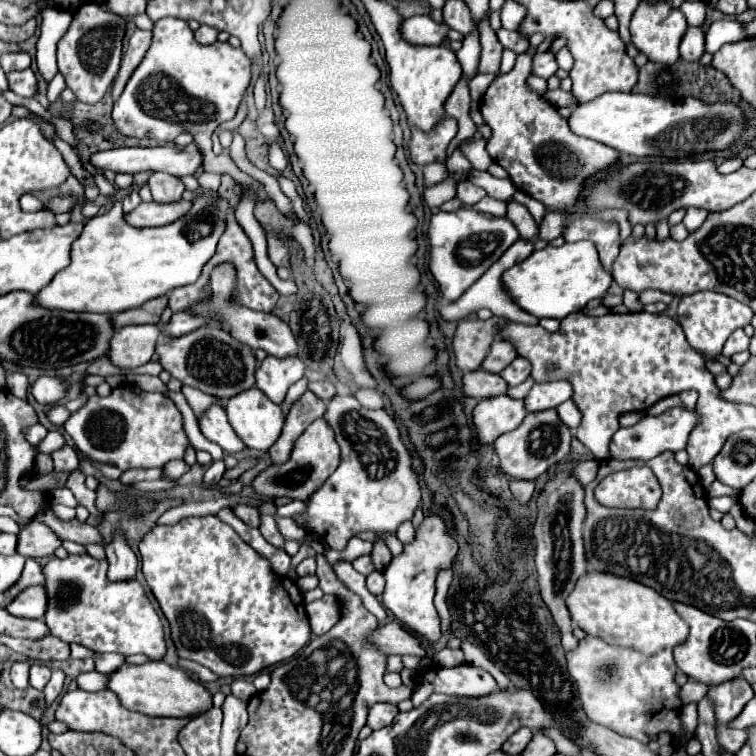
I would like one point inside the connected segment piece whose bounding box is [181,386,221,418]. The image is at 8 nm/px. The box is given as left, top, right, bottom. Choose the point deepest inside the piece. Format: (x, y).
(199, 401)

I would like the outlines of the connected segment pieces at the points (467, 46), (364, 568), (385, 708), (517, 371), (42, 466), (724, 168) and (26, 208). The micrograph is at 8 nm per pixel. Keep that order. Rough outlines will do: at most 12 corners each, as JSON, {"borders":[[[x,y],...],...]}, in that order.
{"borders":[[[479,34],[463,40],[457,58],[463,74],[475,76],[481,52]],[[359,556],[351,562],[357,572],[367,576],[373,572],[369,556]],[[375,704],[369,710],[367,726],[385,728],[397,716],[397,706]],[[527,358],[515,360],[501,372],[511,386],[531,374]],[[39,454],[35,460],[35,476],[53,472],[49,454]],[[739,156],[731,157],[718,165],[721,174],[729,174],[743,165]],[[23,194],[21,202],[23,212],[37,212],[43,208],[31,194]]]}

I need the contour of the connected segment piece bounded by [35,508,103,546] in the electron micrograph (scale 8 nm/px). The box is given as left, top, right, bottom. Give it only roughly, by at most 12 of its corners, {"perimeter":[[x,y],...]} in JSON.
{"perimeter":[[41,512],[35,520],[51,524],[63,538],[87,544],[103,544],[101,532],[87,524],[69,520],[61,522],[49,512]]}

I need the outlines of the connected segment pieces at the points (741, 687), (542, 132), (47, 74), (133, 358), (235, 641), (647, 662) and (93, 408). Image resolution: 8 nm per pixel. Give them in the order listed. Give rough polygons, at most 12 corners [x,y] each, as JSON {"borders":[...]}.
{"borders":[[[745,678],[709,688],[719,724],[729,724],[755,696]],[[529,52],[479,104],[489,156],[547,210],[619,154],[527,88]],[[42,12],[37,66],[47,82],[57,74],[57,42],[73,18]],[[117,328],[107,358],[121,370],[151,360],[159,328]],[[217,516],[155,526],[143,576],[179,658],[219,678],[289,660],[297,584]],[[585,636],[567,654],[585,714],[621,736],[677,734],[673,652]],[[139,386],[91,396],[65,432],[119,470],[165,466],[181,414]]]}

